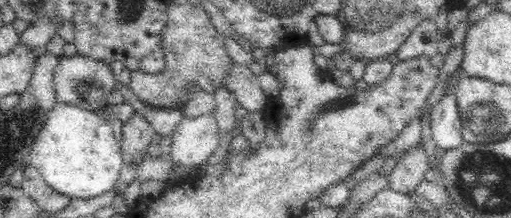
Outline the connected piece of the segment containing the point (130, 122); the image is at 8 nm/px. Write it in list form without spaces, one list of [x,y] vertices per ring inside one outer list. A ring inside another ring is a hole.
[[[137,112],[123,122],[122,132],[123,139],[119,145],[123,163],[133,165],[141,163],[156,135],[153,127]]]

